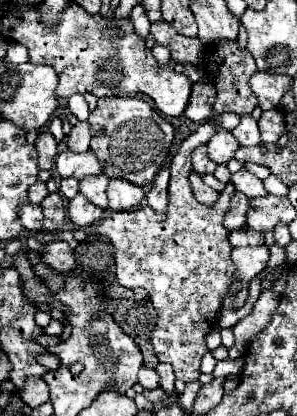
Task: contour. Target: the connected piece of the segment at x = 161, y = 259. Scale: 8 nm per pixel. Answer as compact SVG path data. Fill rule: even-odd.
M205 122L197 132L185 138L171 164L169 204L165 214L157 214L151 206L133 212L115 212L101 220L97 232L107 236L115 248L115 276L125 288L145 288L157 312L157 324L151 332L151 344L159 362L169 362L175 378L181 382L195 382L201 374L199 364L205 352L207 332L213 328L217 312L227 296L235 276L231 260L231 244L223 226L223 216L229 208L229 198L235 186L229 182L223 196L211 206L195 200L189 184L191 152L195 146L209 142L217 126Z

